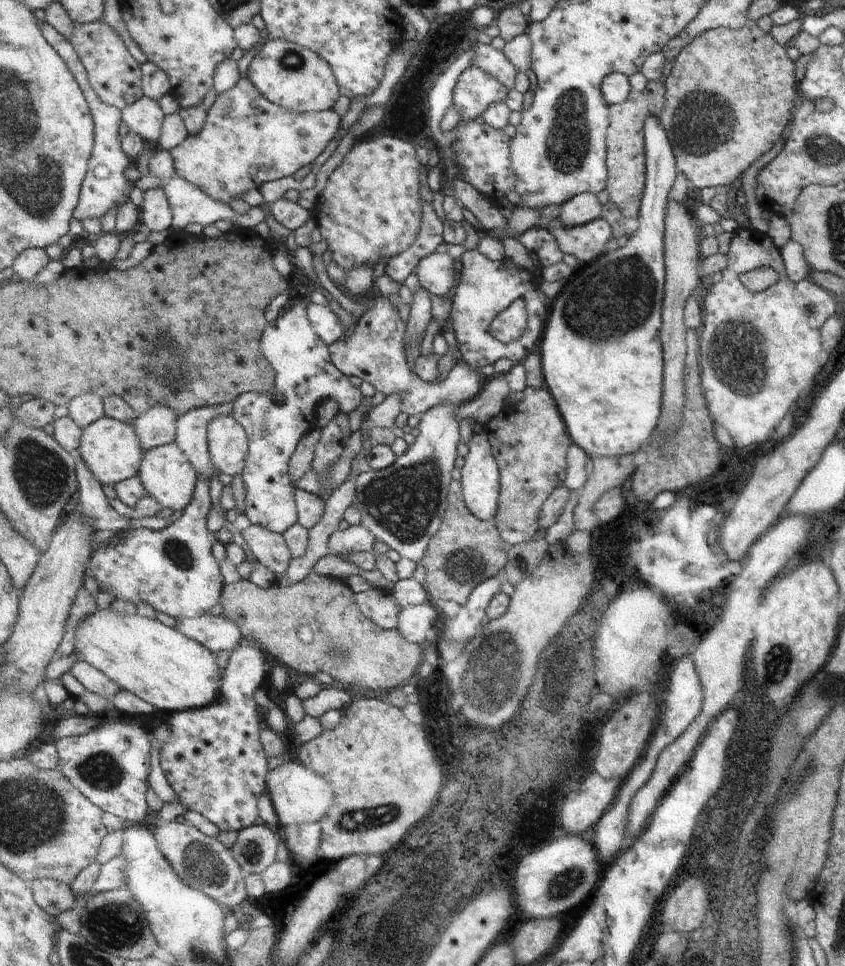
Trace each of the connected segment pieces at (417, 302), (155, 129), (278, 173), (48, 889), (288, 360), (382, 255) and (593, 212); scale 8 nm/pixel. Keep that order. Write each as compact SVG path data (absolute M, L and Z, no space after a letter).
M421 287L421 290L414 294L413 297L405 333L405 349L408 345L413 345L415 342L420 342L421 344L425 336L425 330L427 330L429 322L433 319L433 316L431 316L431 296L429 296L429 291Z
M145 95L135 104L125 106L121 110L121 116L123 116L122 121L126 124L128 132L139 134L145 143L159 142L166 115L163 114L157 100Z
M246 75L231 90L216 96L203 130L197 136L188 134L170 151L177 175L230 206L233 199L245 200L245 194L261 182L293 176L313 164L333 142L339 126L341 116L333 109L301 113L273 104Z
M37 878L30 883L30 887L39 906L53 918L61 912L75 910L75 895L71 885L57 880Z
M301 299L275 322L269 323L263 330L261 338L261 352L263 357L275 370L275 392L245 393L234 401L232 415L243 425L249 440L249 456L247 466L241 473L247 485L247 506L245 516L251 525L260 525L273 532L285 534L291 526L299 522L297 502L295 498L296 486L293 486L290 476L290 462L293 453L297 450L301 438L311 432L316 424L317 407L325 399L339 402L340 411L346 414L357 410L363 402L364 396L358 387L349 382L349 376L339 370L332 360L330 345L315 332L308 315L308 301Z
M369 134L357 140L339 165L330 174L325 188L315 203L316 213L312 216L320 229L321 238L331 251L332 261L344 272L366 266L373 268L379 260L389 264L391 258L409 250L423 226L423 204L421 197L421 165L417 158L417 148L405 140L393 136L373 136Z
M585 192L562 204L560 218L565 226L573 228L589 224L602 216L603 208L597 194Z

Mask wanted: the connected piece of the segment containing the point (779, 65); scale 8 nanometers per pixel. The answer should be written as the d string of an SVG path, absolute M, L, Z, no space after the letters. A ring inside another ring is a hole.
M748 22L739 30L731 30L730 28L714 28L701 32L687 48L683 48L683 52L674 60L674 65L670 75L665 82L666 103L665 108L660 115L660 121L666 128L671 146L674 148L675 158L677 160L679 171L689 180L690 186L695 186L701 190L707 186L711 188L726 188L739 179L741 173L749 168L759 156L765 154L773 147L773 144L783 136L789 122L789 116L794 110L793 98L796 95L796 82L794 77L793 63L785 54L785 48L779 46L769 33L761 32L754 22Z

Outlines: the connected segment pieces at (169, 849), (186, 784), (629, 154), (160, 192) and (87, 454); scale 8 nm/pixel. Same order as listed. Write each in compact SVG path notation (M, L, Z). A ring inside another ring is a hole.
M154 812L151 830L158 840L159 850L173 866L177 876L191 888L207 894L218 901L226 910L239 906L249 898L246 889L246 875L234 853L227 849L216 837L203 834L187 820L183 822L165 822L161 812Z
M242 638L229 657L228 665L221 670L221 688L219 698L205 706L205 708L193 708L183 712L167 713L166 726L163 728L163 750L159 750L159 764L168 784L174 792L181 796L181 800L196 812L199 812L209 821L213 822L219 830L226 832L241 832L245 828L260 823L257 802L266 794L266 778L269 772L268 756L261 746L259 732L261 732L261 720L257 712L255 702L255 690L263 684L263 676L269 674L270 657L257 642L249 642Z
M633 89L625 102L610 105L612 128L609 131L609 152L607 168L610 179L607 181L607 192L610 201L619 208L626 218L639 219L643 196L646 192L647 155L645 123L649 116L649 100L643 91Z
M151 188L144 192L144 201L139 209L141 220L148 230L159 232L172 228L174 214L167 197L164 188Z
M103 417L91 424L89 428L83 429L81 438L81 454L89 470L95 474L95 478L105 484L117 484L118 482L139 477L141 463L146 458L145 450L141 446L141 440L135 432L135 422L127 424L111 417Z

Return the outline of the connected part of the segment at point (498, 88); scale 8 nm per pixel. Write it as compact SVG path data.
M471 65L461 74L455 87L454 108L461 122L473 122L493 104L507 100L509 91L495 76L479 66Z

